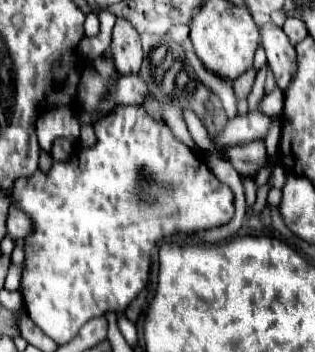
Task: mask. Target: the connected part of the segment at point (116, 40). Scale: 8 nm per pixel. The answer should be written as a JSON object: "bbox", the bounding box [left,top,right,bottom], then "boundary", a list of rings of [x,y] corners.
{"bbox":[111,20,143,74],"boundary":[[[117,20],[113,28],[113,42],[111,42],[111,58],[115,64],[117,74],[137,74],[141,68],[143,52],[139,34],[127,20]]]}

